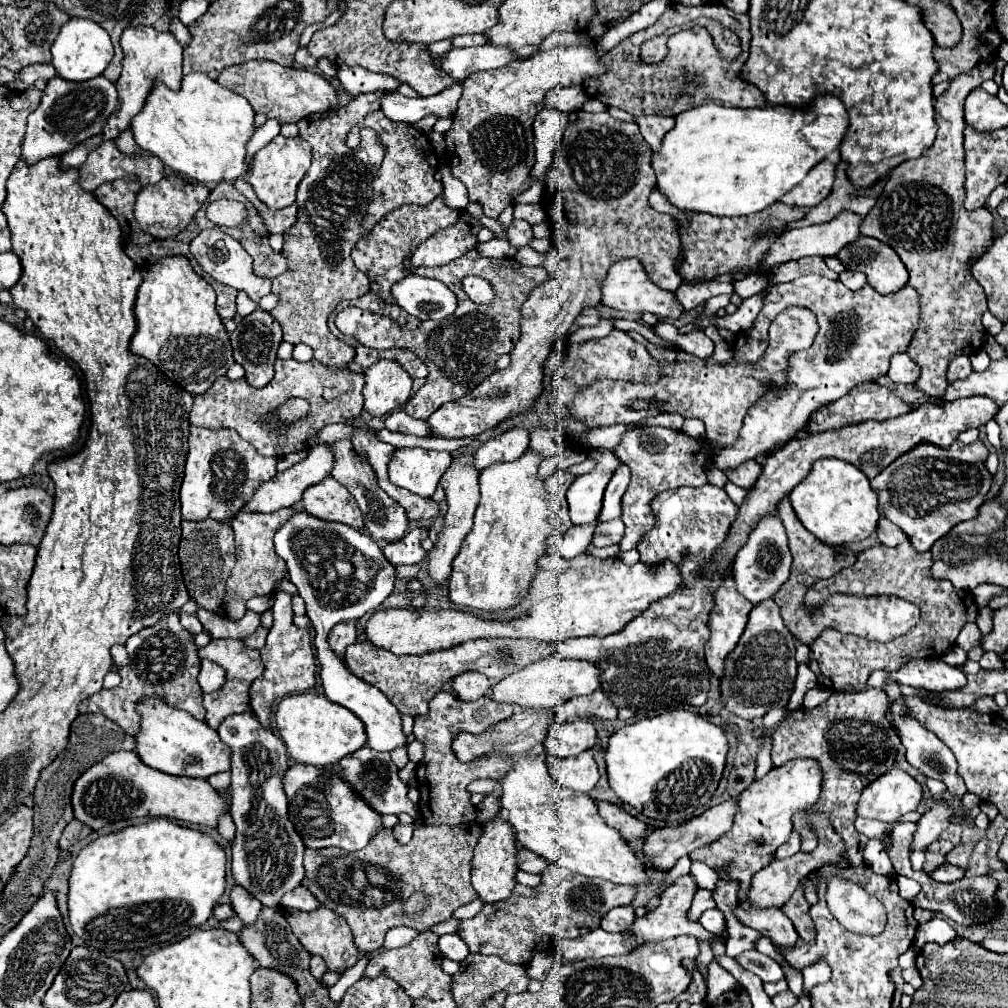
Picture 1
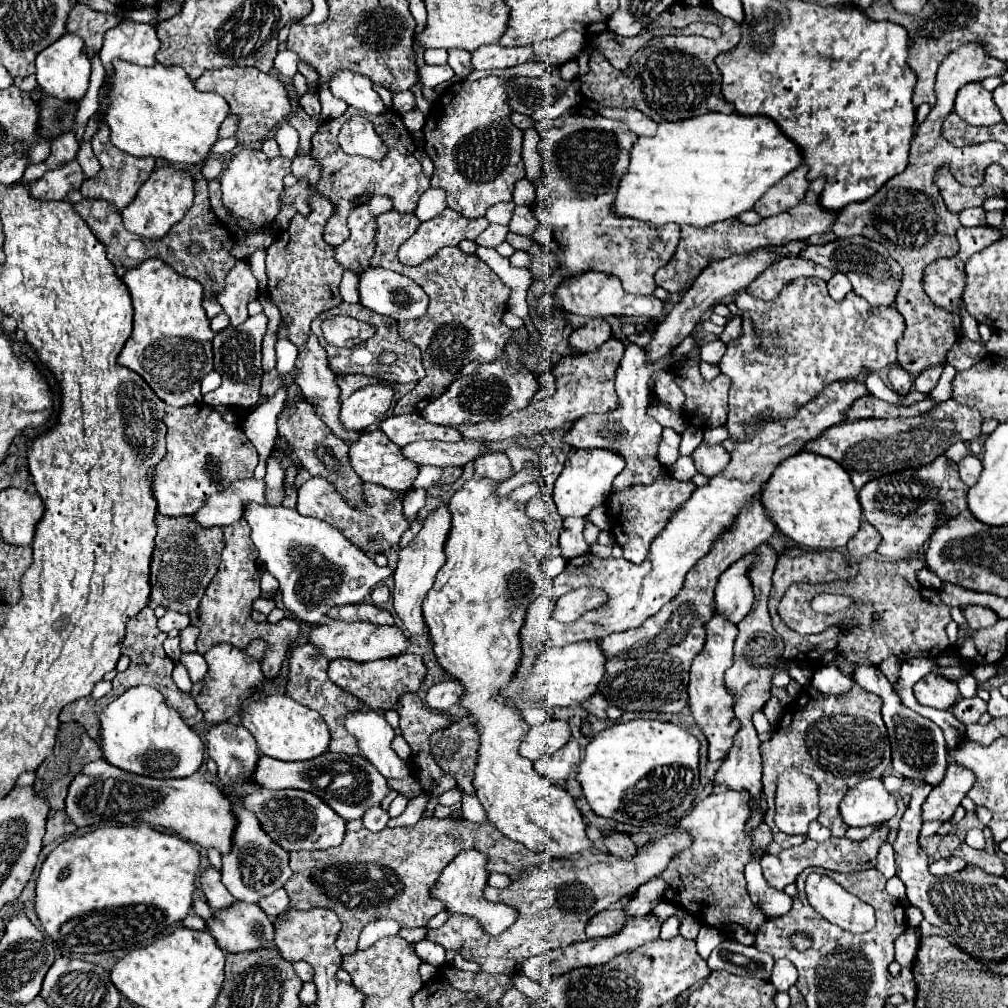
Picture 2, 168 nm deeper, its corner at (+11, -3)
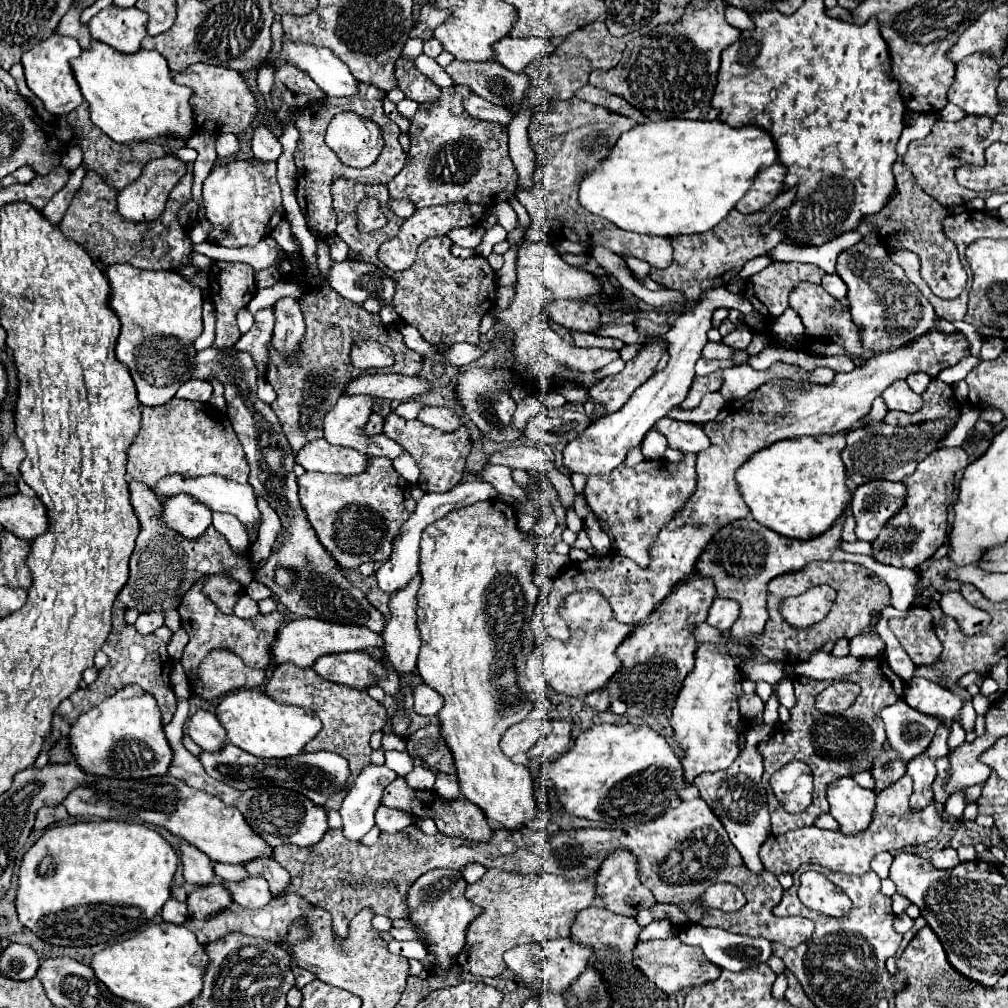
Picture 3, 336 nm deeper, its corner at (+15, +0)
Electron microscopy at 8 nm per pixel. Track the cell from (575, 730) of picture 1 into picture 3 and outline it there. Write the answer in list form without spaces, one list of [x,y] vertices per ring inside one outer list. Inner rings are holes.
[[[526,718],[526,720],[510,726],[510,730],[504,732],[504,736],[500,738],[500,748],[508,758],[512,758],[516,754],[530,750],[536,744],[536,740],[542,734],[546,734],[548,730],[550,730],[550,726],[548,726],[546,718],[540,718],[540,720]]]

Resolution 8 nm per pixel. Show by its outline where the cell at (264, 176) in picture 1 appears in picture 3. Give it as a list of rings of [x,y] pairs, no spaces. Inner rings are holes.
[[[232,160],[228,164],[218,164],[212,168],[208,178],[202,186],[202,208],[206,220],[212,224],[214,232],[210,232],[210,242],[228,248],[244,248],[256,246],[264,236],[268,236],[276,224],[284,218],[280,186],[276,182],[276,162],[246,162],[246,160]]]

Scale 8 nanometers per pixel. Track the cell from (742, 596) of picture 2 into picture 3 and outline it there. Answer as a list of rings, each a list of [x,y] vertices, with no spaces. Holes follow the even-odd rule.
[[[714,598],[712,608],[708,610],[706,622],[708,622],[710,626],[720,628],[720,630],[728,630],[728,628],[734,624],[734,620],[738,618],[738,614],[740,614],[738,602],[726,600],[726,598]]]

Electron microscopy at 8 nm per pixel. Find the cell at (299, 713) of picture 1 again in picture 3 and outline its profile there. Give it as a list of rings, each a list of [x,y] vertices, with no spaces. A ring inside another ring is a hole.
[[[236,690],[222,696],[216,706],[216,718],[224,726],[226,738],[232,746],[258,758],[296,756],[322,728],[316,714],[298,706],[278,704],[260,690]]]

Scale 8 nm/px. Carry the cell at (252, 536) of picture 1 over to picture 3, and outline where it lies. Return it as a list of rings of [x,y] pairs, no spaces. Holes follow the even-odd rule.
[[[198,580],[190,590],[188,594],[184,596],[182,604],[178,606],[178,612],[180,612],[180,618],[182,618],[182,628],[188,632],[190,636],[190,642],[186,644],[184,648],[184,654],[182,654],[182,666],[184,666],[184,672],[190,680],[190,684],[194,684],[198,680],[198,666],[200,662],[206,658],[208,652],[212,652],[214,648],[224,648],[224,650],[230,650],[230,652],[236,652],[240,654],[250,666],[254,668],[268,668],[270,666],[270,644],[278,632],[278,628],[284,624],[284,616],[280,612],[272,612],[272,614],[260,614],[260,616],[254,616],[254,618],[238,618],[234,614],[222,614],[216,606],[212,606],[212,602],[200,592],[202,588],[202,582]]]

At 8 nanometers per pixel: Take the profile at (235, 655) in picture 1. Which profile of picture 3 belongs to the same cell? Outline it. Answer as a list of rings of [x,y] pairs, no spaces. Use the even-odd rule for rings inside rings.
[[[220,648],[206,656],[206,660],[200,664],[198,676],[200,680],[192,692],[204,700],[214,700],[238,688],[260,686],[266,678],[266,670],[256,670],[244,664],[244,660],[234,652]]]

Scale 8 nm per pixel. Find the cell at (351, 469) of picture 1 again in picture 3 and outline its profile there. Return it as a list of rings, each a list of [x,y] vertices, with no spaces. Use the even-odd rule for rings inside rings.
[[[326,282],[318,288],[312,288],[310,294],[298,300],[300,310],[304,314],[306,322],[306,334],[300,344],[300,352],[292,356],[292,362],[288,362],[288,354],[278,352],[272,342],[268,342],[268,364],[266,364],[266,382],[274,388],[276,400],[270,404],[274,414],[278,416],[278,422],[282,426],[282,432],[286,434],[294,454],[308,442],[322,438],[322,420],[326,412],[336,404],[336,400],[344,394],[348,382],[358,378],[362,370],[354,368],[350,364],[350,348],[354,344],[354,338],[358,340],[376,340],[386,344],[394,352],[394,366],[378,370],[378,372],[402,372],[402,374],[418,374],[422,370],[422,356],[414,350],[410,350],[402,342],[402,334],[394,324],[390,328],[380,320],[378,314],[370,314],[364,310],[362,304],[348,302],[340,294],[336,294]]]

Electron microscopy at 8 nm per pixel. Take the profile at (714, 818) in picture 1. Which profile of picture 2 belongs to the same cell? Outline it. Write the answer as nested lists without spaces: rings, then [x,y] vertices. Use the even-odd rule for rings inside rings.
[[[678,829],[674,833],[650,839],[646,845],[638,847],[634,857],[628,859],[586,853],[582,857],[562,861],[554,859],[544,861],[540,865],[532,865],[510,887],[496,889],[488,885],[484,889],[486,901],[504,903],[518,911],[518,919],[504,933],[484,933],[484,927],[474,917],[452,915],[442,927],[428,929],[428,939],[440,943],[448,951],[460,953],[468,961],[480,963],[484,973],[514,975],[516,967],[520,967],[522,961],[532,955],[540,955],[548,949],[568,947],[576,941],[584,941],[584,929],[596,913],[626,899],[648,879],[658,877],[666,869],[672,855],[676,855],[680,849],[686,849],[688,845],[692,845],[692,837]]]

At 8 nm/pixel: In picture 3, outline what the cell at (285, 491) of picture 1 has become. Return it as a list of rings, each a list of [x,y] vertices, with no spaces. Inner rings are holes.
[[[178,494],[162,504],[160,520],[164,526],[172,528],[184,538],[194,540],[212,524],[212,512],[194,498],[186,494]]]

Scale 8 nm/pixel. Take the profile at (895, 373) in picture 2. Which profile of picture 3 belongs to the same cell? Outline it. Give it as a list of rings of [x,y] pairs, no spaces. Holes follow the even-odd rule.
[[[904,380],[894,382],[882,392],[882,398],[886,402],[888,410],[900,410],[900,412],[918,412],[922,408],[922,396],[914,394]]]

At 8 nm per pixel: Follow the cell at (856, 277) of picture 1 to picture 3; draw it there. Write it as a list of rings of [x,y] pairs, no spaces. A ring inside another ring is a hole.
[[[826,274],[822,278],[822,288],[834,296],[836,300],[846,300],[846,294],[848,294],[848,288],[844,284],[844,280],[838,276],[838,274]]]

